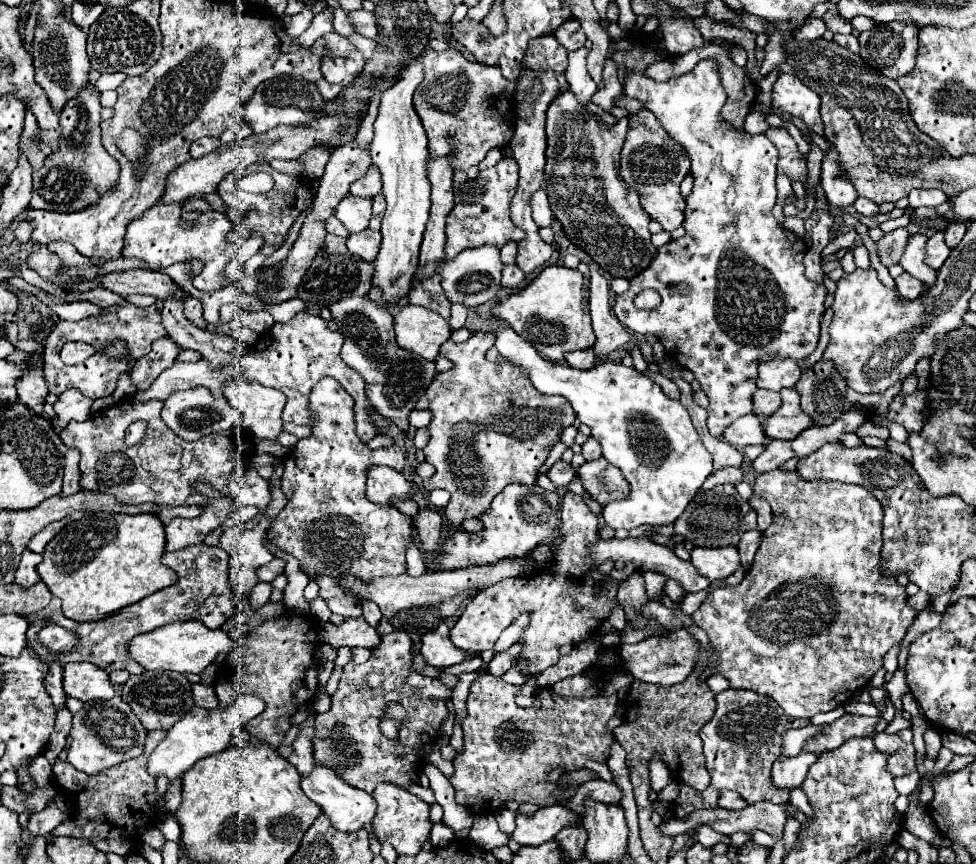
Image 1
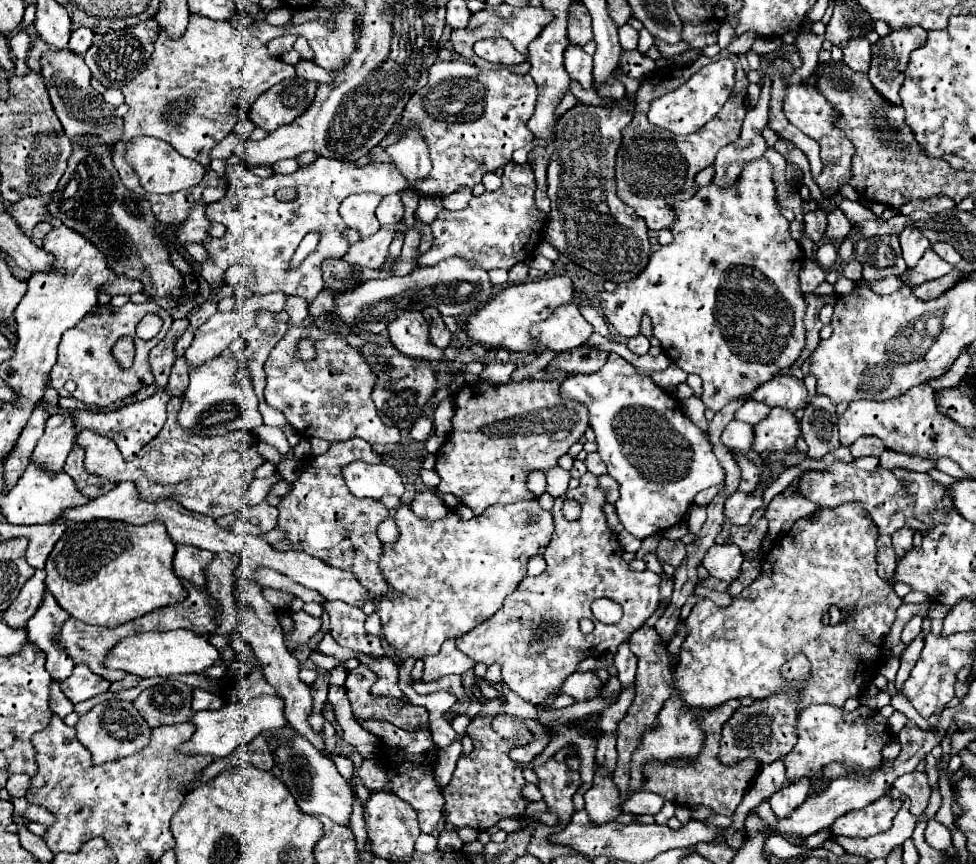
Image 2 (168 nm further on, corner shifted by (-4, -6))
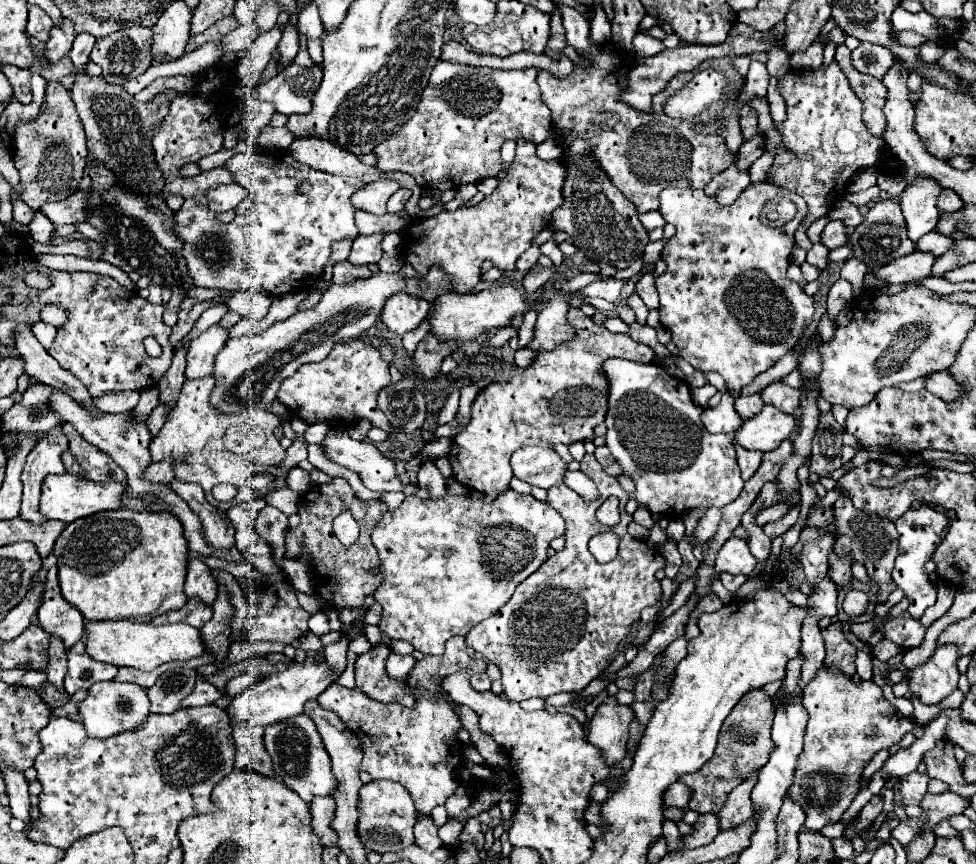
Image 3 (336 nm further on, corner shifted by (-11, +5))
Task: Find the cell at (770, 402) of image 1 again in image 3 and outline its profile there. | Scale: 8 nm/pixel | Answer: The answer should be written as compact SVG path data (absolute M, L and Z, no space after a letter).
M759 394L739 396L739 398L735 400L735 410L737 410L745 420L751 418L751 416L755 416L763 406L765 406L765 404L763 404L763 400L761 400Z

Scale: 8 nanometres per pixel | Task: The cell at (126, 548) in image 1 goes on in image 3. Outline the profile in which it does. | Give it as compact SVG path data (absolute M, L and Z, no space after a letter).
M111 510L97 512L83 520L67 524L59 534L53 554L57 556L59 586L63 598L73 604L85 620L139 620L147 622L169 610L179 610L187 602L183 592L187 570L187 540L183 538L183 526L169 512L133 512Z

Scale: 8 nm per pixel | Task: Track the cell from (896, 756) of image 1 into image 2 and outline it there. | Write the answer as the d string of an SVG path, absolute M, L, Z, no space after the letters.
M914 771L912 775L902 775L900 779L896 779L894 787L910 799L910 813L912 815L920 815L928 807L930 785L928 785L928 779L924 773Z

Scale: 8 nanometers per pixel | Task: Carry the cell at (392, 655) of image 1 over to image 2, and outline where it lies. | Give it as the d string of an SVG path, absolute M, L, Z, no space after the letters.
M362 663L356 669L348 671L346 695L352 703L356 719L368 719L368 717L386 719L396 727L408 731L412 731L420 723L428 723L428 711L424 707L414 707L398 699L374 695L372 693L374 683L376 675Z

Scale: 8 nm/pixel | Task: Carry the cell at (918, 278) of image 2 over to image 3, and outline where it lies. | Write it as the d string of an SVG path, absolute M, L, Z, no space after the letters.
M915 250L911 256L903 256L899 260L893 260L891 264L885 264L879 270L873 270L873 274L877 274L881 280L887 280L889 284L923 280L931 276L931 268L935 260L937 256L931 256L931 252Z

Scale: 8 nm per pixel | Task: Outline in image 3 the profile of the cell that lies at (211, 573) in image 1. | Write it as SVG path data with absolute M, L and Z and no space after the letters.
M187 600L187 604L175 612L167 612L167 614L161 614L157 618L151 620L151 624L159 626L159 624L167 624L167 622L185 622L191 624L193 628L201 628L207 620L211 620L213 616L213 610L203 604L203 602L197 602L197 600Z

